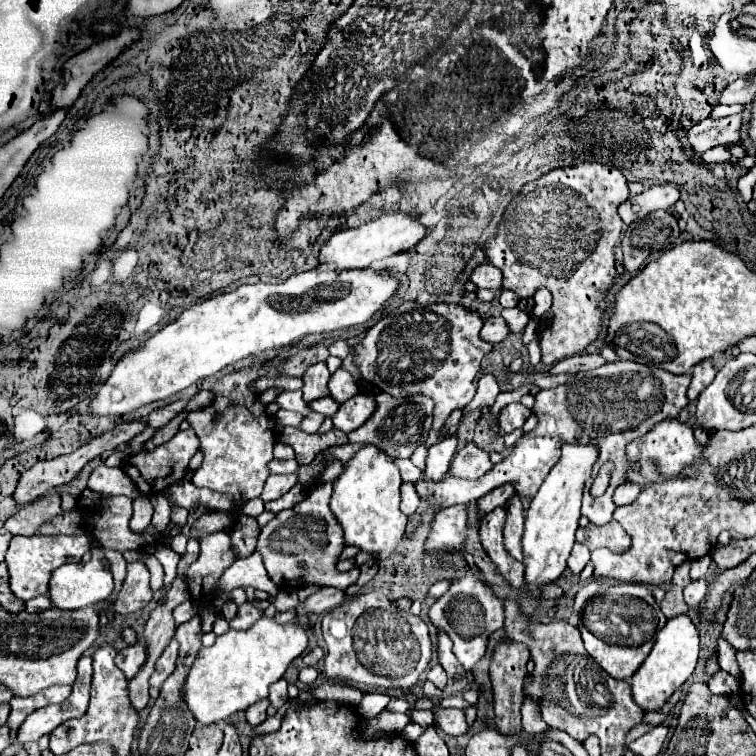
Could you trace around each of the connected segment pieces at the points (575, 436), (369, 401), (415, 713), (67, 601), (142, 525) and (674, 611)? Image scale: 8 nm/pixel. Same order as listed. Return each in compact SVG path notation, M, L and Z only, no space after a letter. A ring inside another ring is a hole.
M628 360L610 362L596 370L582 372L580 378L576 376L568 384L556 386L552 390L542 390L536 394L532 412L538 416L538 426L530 430L528 434L524 434L512 446L514 450L510 450L510 454L504 456L502 462L494 464L488 474L476 480L462 480L454 476L446 476L442 480L422 478L414 482L416 492L420 500L432 508L466 504L466 502L478 500L490 490L494 490L496 486L502 486L506 482L512 482L518 494L532 498L538 492L540 484L544 482L546 474L550 472L550 466L558 462L560 446L564 442L598 444L600 456L592 468L591 478L584 487L582 516L586 516L592 524L600 524L600 526L608 524L616 508L612 502L612 494L624 482L624 472L628 468L626 452L624 452L626 444L638 436L644 436L656 422L662 422L666 418L676 418L678 412L688 404L688 398L686 398L688 386L690 386L690 374L678 376L656 366L644 366L644 364L636 364ZM604 462L614 464L614 470L610 474L610 486L602 496L594 498L590 494L590 487Z
M358 394L350 400L346 400L338 412L332 416L332 422L334 422L334 430L340 430L344 434L360 428L368 418L370 414L374 412L376 404L374 404L374 398L372 396L364 396L364 394Z
M414 709L411 713L412 721L427 729L434 723L434 716L431 710Z
M94 548L94 558L88 564L82 564L82 562L64 564L56 572L52 572L50 588L48 588L48 598L52 600L52 604L60 610L78 610L106 600L114 590L114 582L112 582L110 570L104 568L102 560L104 560L104 552L100 548Z
M138 496L133 502L133 515L130 520L130 528L134 532L144 532L147 530L154 513L154 508L146 496Z
M690 560L683 562L674 571L670 590L666 592L664 600L660 602L660 610L664 612L666 618L674 618L678 614L684 614L688 606L684 604L683 590L685 588L685 579L687 579L687 566L691 566Z

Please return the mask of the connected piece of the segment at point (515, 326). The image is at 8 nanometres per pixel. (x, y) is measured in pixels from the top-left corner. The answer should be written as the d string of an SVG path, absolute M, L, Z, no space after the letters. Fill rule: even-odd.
M508 308L508 310L502 310L502 318L506 320L506 326L512 330L512 332L522 332L528 324L528 314L522 312L520 308Z

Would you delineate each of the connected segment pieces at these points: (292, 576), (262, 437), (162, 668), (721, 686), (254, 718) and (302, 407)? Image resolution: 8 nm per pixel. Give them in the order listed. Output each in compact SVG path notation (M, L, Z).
M324 482L314 486L300 504L278 512L276 518L262 528L256 552L262 554L268 576L280 588L288 586L298 588L300 584L320 584L346 590L348 586L356 584L360 576L358 568L352 568L348 572L336 572L336 542L344 542L344 536L342 528L338 526L334 514L328 508L332 484L334 482Z
M252 368L248 372L232 372L224 376L214 384L216 398L212 406L188 414L188 422L198 434L200 448L204 452L204 462L194 472L192 484L232 496L236 508L258 498L270 474L266 464L272 460L272 448L276 444L274 434L278 426L272 418L268 418L258 396L248 390L248 382L258 376L266 376L266 372L266 368Z
M172 638L168 648L162 652L162 656L156 662L156 670L150 676L150 686L160 688L164 684L164 680L174 672L176 668L176 658L178 658L178 642Z
M718 670L718 672L708 680L708 688L710 688L712 694L730 694L730 692L740 690L738 680L736 680L734 676L730 676L728 672L724 672L724 670Z
M268 698L256 702L254 706L250 706L250 708L246 710L246 720L248 720L252 726L258 726L260 722L266 720L266 708L268 708L268 706L270 706Z
M282 390L278 396L276 396L276 404L284 410L292 410L292 412L300 412L302 416L310 414L310 408L306 406L304 398L302 398L302 392L300 390L294 390L294 392L288 392L288 390Z

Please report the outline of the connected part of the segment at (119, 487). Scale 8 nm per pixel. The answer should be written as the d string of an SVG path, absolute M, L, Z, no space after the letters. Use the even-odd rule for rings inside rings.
M100 464L88 478L88 488L102 494L102 496L114 496L124 494L130 498L136 498L140 492L136 490L136 484L122 472L122 468L108 468L106 464Z

